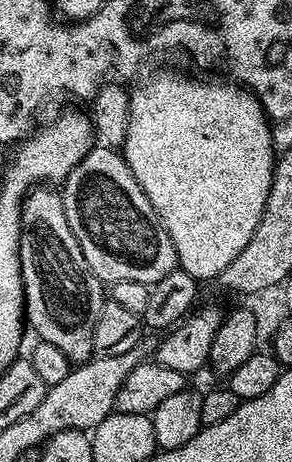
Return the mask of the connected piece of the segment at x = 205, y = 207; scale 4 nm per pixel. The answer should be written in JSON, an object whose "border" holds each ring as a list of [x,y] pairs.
{"border":[[[157,71],[150,79],[145,79],[137,88],[129,91],[129,120],[127,121],[127,137],[123,154],[125,164],[131,169],[135,181],[147,193],[163,229],[171,237],[171,245],[177,254],[177,267],[185,271],[191,278],[198,281],[204,279],[216,280],[247,249],[247,241],[251,241],[251,233],[259,225],[263,217],[263,209],[267,205],[267,193],[271,193],[271,181],[273,180],[273,164],[275,162],[275,150],[273,151],[273,131],[271,120],[261,108],[261,103],[252,91],[233,81],[221,81],[225,83],[208,83],[205,79],[192,79],[181,71]]]}

